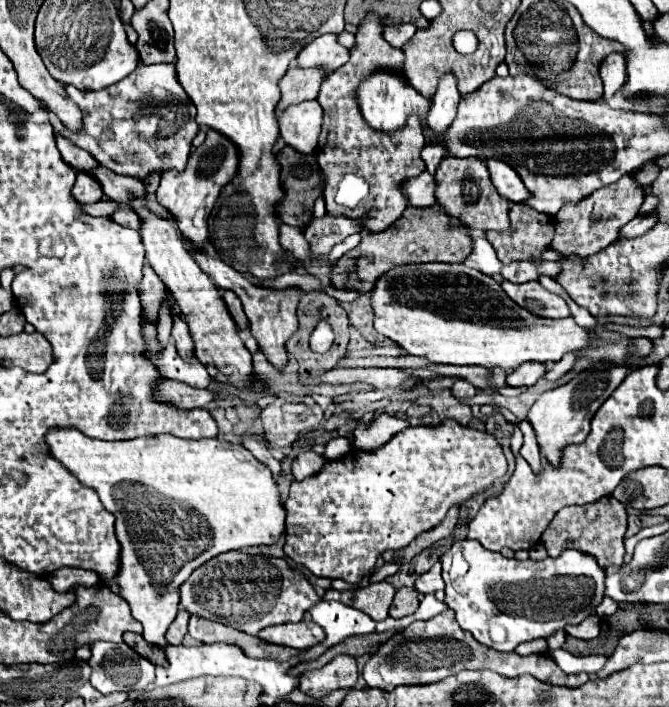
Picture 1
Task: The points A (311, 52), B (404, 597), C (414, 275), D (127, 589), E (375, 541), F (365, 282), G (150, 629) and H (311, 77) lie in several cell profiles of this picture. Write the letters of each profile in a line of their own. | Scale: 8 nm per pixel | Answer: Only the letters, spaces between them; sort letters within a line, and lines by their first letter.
A
B
C
D G
E
F
H

